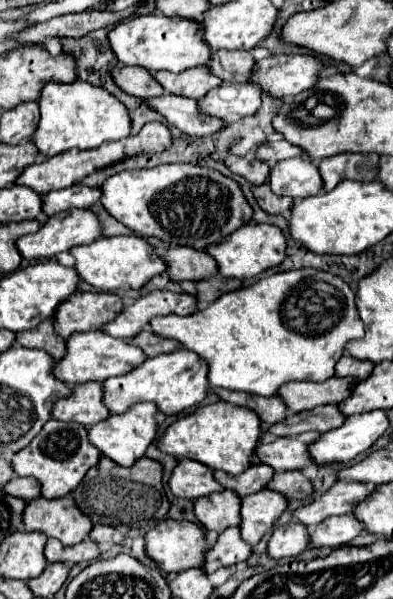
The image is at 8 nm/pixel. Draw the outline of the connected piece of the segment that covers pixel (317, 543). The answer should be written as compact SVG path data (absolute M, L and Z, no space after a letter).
M340 515L340 517L328 517L320 525L310 529L308 549L316 547L342 547L356 539L362 533L362 523L356 521L352 515Z

